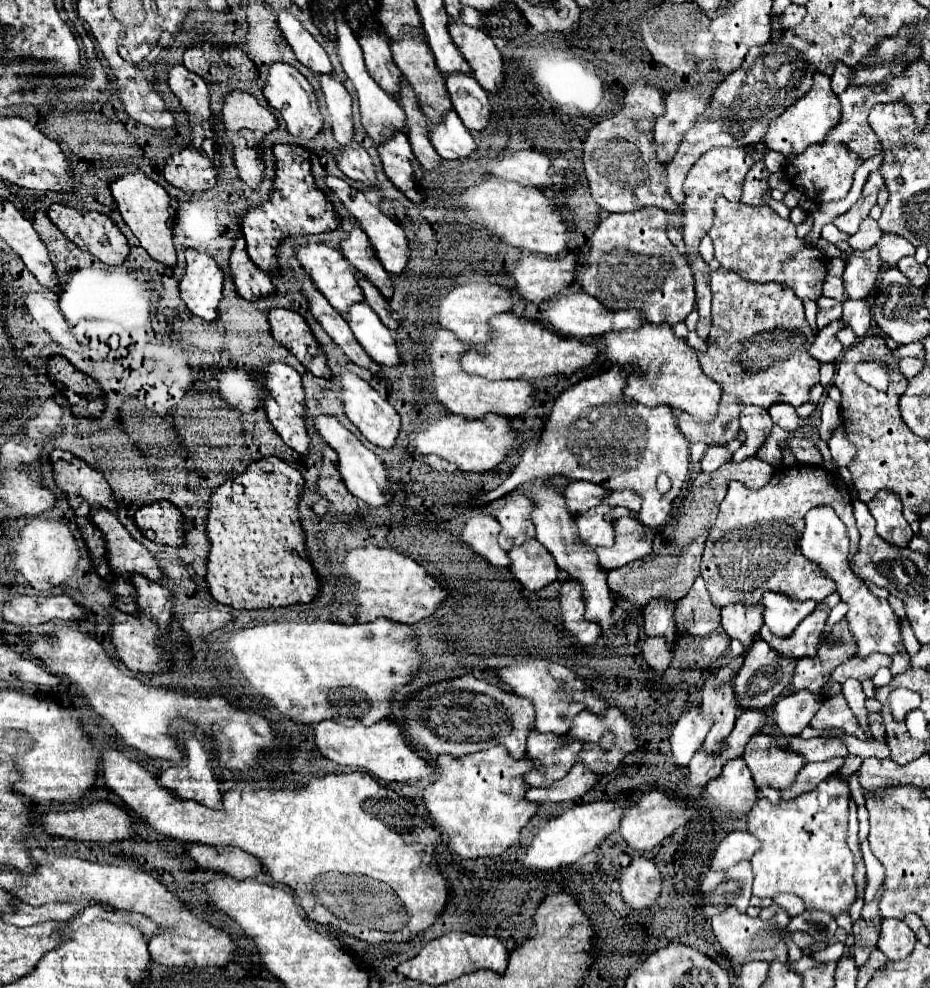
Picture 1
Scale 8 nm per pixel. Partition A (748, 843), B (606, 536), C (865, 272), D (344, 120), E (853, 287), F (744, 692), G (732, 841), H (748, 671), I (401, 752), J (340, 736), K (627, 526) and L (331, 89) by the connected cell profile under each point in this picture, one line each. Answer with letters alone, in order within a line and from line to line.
A G
B
C E
D L
F H
I J
K

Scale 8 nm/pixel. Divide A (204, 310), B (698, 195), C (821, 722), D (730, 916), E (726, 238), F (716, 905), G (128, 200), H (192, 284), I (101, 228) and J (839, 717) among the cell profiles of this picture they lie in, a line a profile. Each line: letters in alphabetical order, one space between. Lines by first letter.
A H
B
C J
D
E
F
G
I

